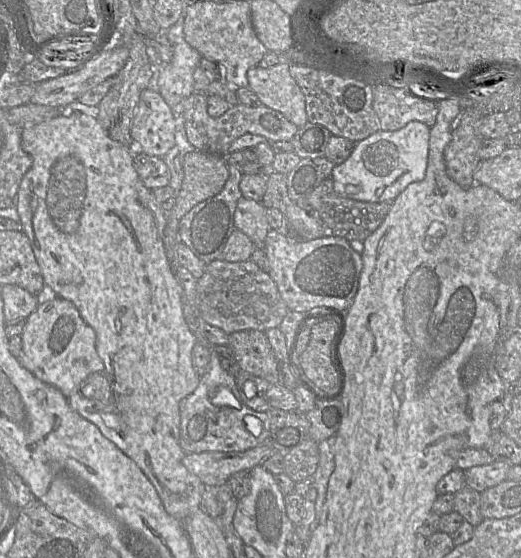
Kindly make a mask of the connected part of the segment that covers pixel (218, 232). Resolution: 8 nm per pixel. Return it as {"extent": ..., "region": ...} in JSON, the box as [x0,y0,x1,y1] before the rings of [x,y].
{"extent":[179,164,242,263],"region":[[[228,164],[229,178],[222,191],[217,195],[197,204],[183,216],[179,226],[179,237],[182,243],[201,260],[210,263],[220,259],[220,254],[231,233],[236,229],[234,225],[234,214],[238,200],[242,197],[239,183],[242,171],[234,165]]]}

